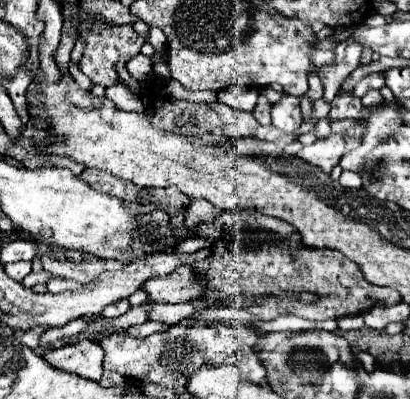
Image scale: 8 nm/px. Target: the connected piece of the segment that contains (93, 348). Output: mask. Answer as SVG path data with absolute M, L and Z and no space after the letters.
M94 341L64 345L60 349L52 349L44 353L44 359L56 361L58 369L92 381L98 381L102 377L102 357L104 357L104 351Z

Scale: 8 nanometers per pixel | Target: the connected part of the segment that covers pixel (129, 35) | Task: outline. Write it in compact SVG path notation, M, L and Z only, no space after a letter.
M102 25L100 33L92 33L88 29L86 47L82 55L82 73L102 87L110 87L118 83L118 75L114 71L114 63L118 59L130 61L134 55L140 53L146 37L138 35L132 25Z

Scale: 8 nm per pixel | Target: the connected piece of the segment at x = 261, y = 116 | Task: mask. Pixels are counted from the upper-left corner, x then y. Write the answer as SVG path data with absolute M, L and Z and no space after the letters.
M258 99L258 105L254 107L252 113L260 125L270 125L270 101L268 99Z

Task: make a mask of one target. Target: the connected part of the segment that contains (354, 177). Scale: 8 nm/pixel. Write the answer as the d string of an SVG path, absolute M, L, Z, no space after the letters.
M342 171L340 183L342 183L344 187L360 189L360 187L362 187L362 175L360 175L360 173L354 173L354 171Z

